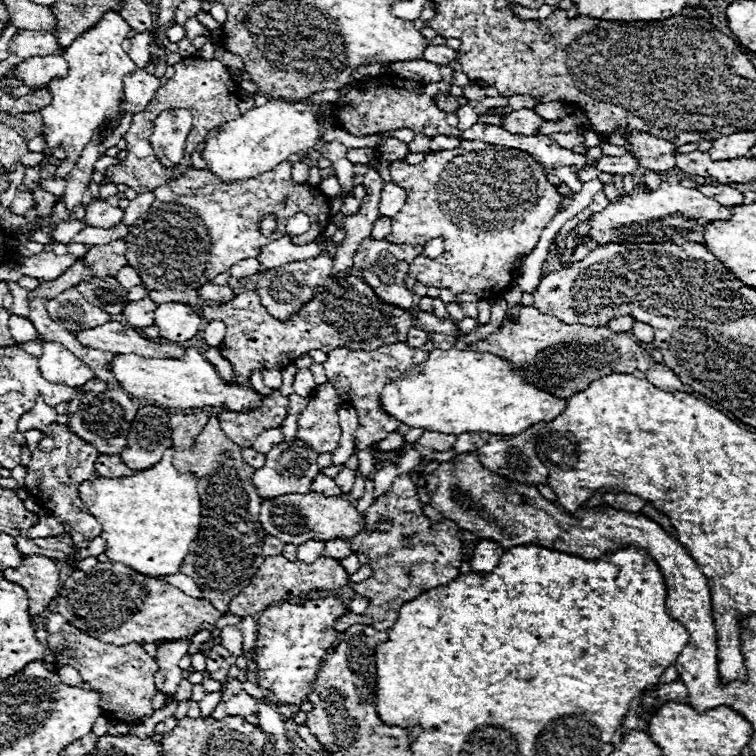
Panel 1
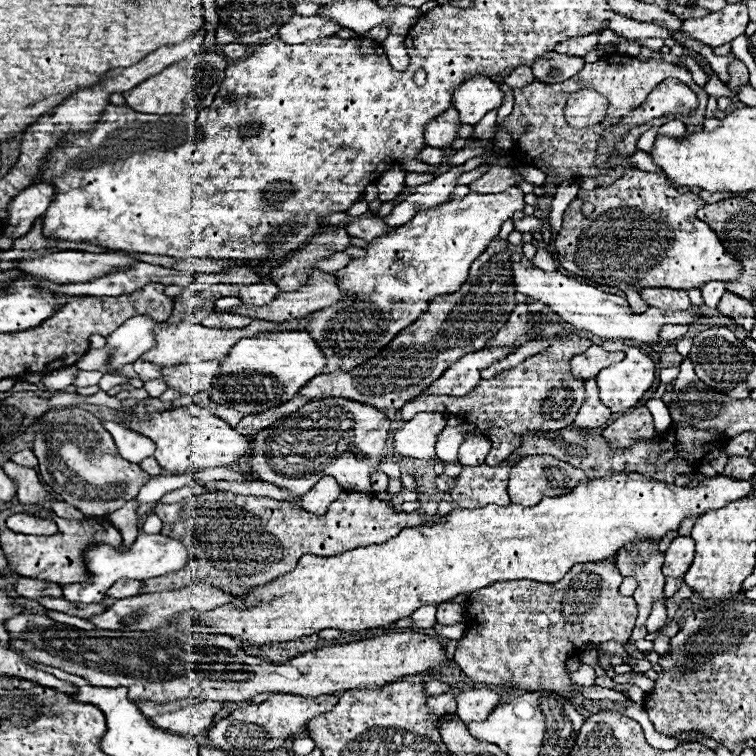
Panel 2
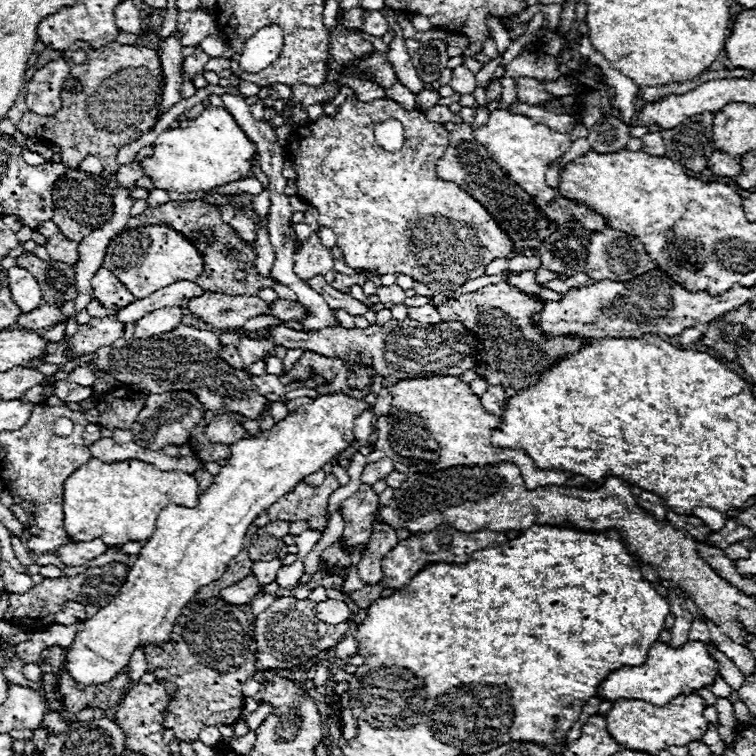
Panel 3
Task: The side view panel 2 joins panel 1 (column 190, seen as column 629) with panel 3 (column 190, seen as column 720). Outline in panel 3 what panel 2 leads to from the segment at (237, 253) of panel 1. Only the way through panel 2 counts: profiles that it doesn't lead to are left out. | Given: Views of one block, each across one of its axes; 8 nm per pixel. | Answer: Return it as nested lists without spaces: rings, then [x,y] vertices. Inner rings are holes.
[[[142,226],[118,232],[106,248],[102,266],[110,268],[110,272],[114,272],[114,276],[118,276],[118,280],[122,280],[130,292],[134,292],[134,298],[150,296],[152,292],[178,280],[196,280],[204,270],[198,250],[182,234],[168,226]]]

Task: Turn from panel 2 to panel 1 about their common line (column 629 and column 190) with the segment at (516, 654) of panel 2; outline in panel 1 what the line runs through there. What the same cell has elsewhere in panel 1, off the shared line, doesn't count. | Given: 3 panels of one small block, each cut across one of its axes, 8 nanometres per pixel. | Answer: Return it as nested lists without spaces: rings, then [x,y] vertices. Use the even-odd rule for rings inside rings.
[[[98,562],[88,572],[74,570],[60,586],[54,602],[68,624],[108,644],[190,640],[202,624],[214,624],[222,616],[208,600],[186,596],[166,580],[142,576],[118,562]]]

